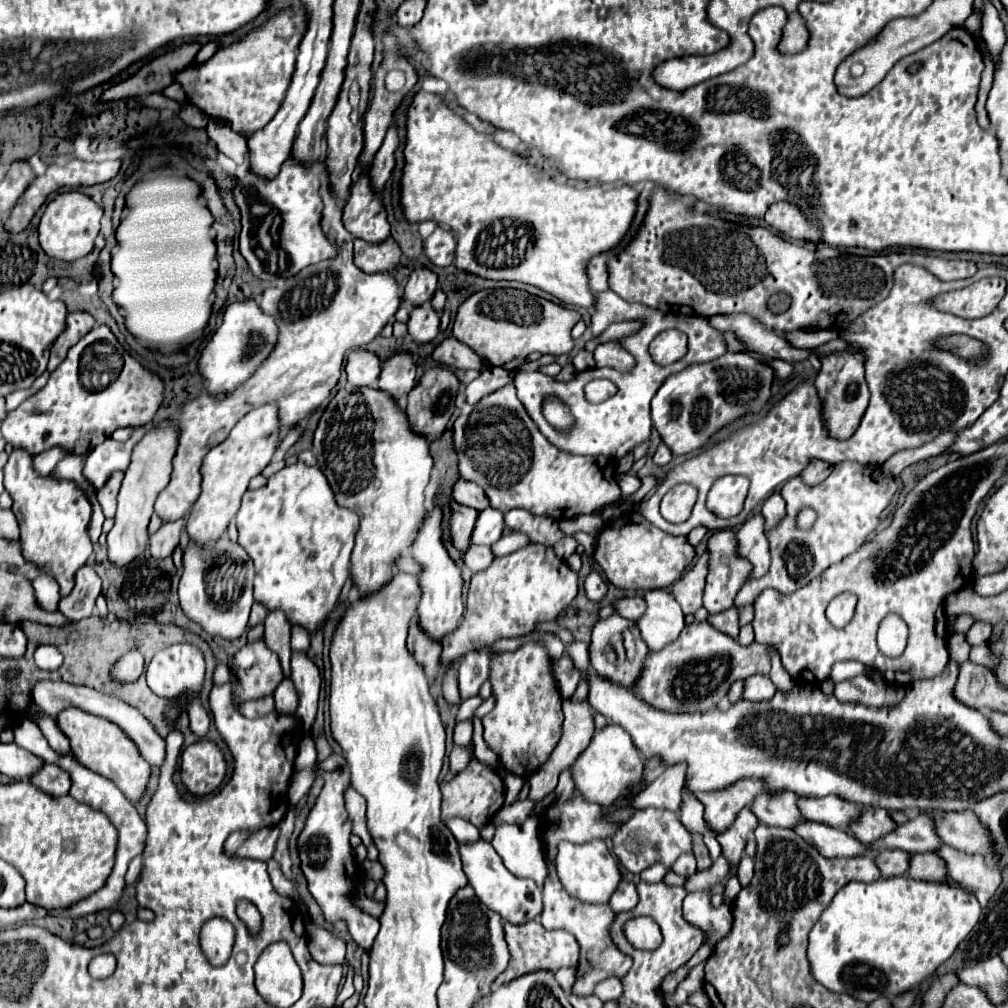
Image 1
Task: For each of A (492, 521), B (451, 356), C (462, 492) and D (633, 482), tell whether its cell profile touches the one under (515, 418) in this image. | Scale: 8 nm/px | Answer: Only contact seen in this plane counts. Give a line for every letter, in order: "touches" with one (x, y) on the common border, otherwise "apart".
A: touches (497, 509)
B: apart
C: touches (480, 487)
D: touches (618, 485)

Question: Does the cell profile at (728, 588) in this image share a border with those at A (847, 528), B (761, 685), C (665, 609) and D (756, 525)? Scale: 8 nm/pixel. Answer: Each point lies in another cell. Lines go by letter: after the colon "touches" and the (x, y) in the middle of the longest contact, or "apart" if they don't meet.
A: touches (738, 591)
B: apart
C: apart
D: touches (742, 554)

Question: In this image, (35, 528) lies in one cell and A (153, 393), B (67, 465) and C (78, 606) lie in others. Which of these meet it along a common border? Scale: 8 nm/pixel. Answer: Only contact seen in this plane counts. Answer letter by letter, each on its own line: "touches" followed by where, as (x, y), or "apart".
A: touches (25, 450)
B: touches (69, 479)
C: touches (73, 578)

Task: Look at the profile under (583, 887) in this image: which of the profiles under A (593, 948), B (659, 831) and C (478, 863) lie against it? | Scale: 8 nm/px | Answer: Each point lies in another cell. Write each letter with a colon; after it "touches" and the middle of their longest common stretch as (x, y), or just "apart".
A: touches (571, 893)
B: touches (616, 857)
C: apart

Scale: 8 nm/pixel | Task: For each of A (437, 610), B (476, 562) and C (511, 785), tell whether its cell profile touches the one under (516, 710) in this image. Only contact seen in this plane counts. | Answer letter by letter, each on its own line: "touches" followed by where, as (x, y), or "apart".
A: apart
B: apart
C: touches (514, 773)

